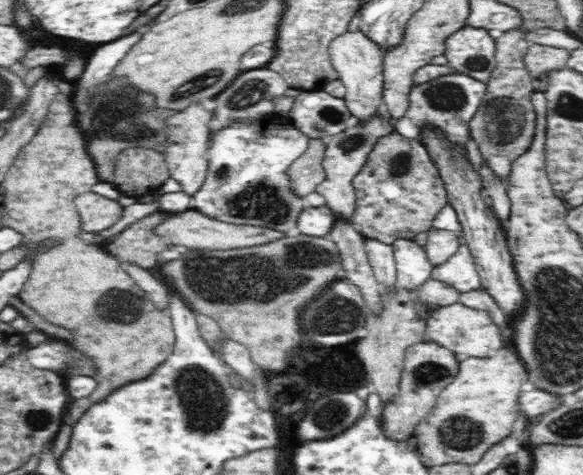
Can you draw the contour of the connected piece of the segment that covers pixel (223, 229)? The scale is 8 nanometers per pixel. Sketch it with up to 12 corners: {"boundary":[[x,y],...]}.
{"boundary":[[193,209],[155,233],[193,250],[240,250],[285,236],[224,223]]}

